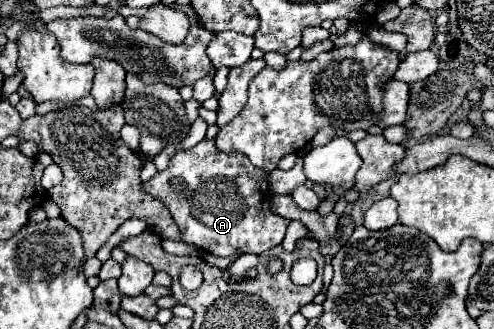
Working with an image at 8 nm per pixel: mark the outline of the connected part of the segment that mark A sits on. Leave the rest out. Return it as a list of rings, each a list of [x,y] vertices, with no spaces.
[[[204,138],[194,148],[170,156],[166,170],[142,182],[146,194],[160,200],[182,232],[182,240],[204,248],[214,256],[232,256],[236,250],[260,254],[284,240],[290,220],[272,214],[268,172],[250,164],[238,152],[222,152],[214,140]]]

